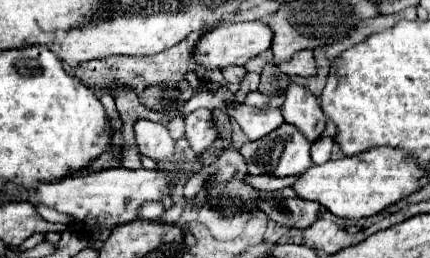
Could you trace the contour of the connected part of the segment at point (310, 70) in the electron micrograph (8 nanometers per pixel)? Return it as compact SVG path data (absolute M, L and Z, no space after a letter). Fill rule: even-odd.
M298 51L290 61L279 64L278 68L282 73L286 73L286 75L310 77L316 71L316 63L314 63L312 51Z

